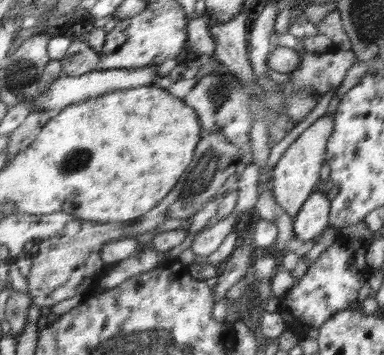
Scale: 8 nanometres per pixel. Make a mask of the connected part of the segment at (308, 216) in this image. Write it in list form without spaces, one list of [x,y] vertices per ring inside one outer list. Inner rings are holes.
[[[317,190],[303,204],[300,212],[294,217],[293,231],[295,237],[301,242],[318,239],[319,235],[326,230],[327,216],[329,215],[329,200],[323,194],[324,191]]]

